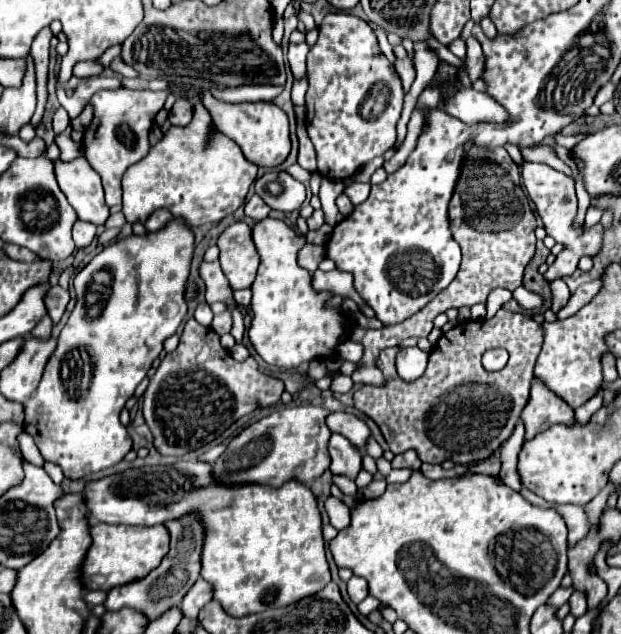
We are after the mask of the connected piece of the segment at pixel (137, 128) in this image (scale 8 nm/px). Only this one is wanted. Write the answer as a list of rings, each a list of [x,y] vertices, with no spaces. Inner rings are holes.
[[[174,82],[166,90],[158,90],[158,92],[150,92],[150,90],[138,92],[138,90],[118,88],[118,90],[102,90],[92,96],[90,104],[94,108],[94,118],[84,132],[84,156],[88,158],[90,166],[102,178],[108,206],[118,206],[122,202],[122,186],[120,186],[122,174],[126,172],[128,166],[136,164],[138,160],[142,160],[148,154],[148,150],[150,150],[148,134],[150,134],[154,116],[162,110],[166,98],[176,92],[172,88],[182,88],[180,92],[184,94],[184,98],[192,100],[192,102],[198,100],[198,96],[200,96],[198,86],[174,84]]]

